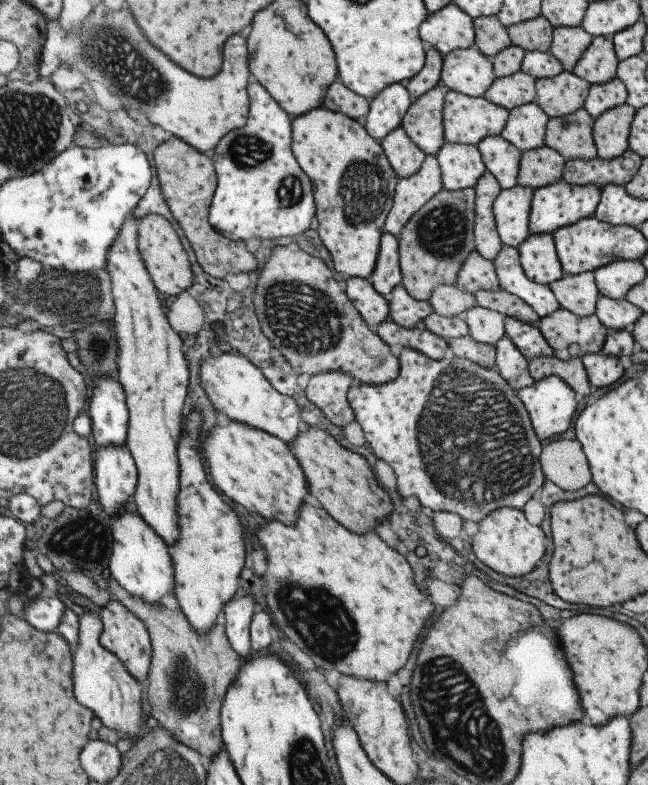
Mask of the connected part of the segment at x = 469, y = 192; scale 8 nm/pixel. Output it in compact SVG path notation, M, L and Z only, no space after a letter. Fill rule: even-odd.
M474 188L448 191L443 189L408 220L400 234L399 266L401 286L418 301L429 301L438 286L457 284L458 272L475 251Z

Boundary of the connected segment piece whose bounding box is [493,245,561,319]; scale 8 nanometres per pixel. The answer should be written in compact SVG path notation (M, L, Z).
M503 245L493 264L501 289L526 302L539 319L561 308L548 285L536 284L525 276L517 248Z

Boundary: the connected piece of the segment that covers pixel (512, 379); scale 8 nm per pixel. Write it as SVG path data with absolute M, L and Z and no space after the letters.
M504 336L495 348L495 369L514 391L518 392L534 382L529 372L529 362L520 354L520 350L510 338Z

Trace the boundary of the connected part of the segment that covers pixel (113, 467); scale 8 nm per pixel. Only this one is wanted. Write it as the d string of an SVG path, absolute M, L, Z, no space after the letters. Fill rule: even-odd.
M104 446L96 450L94 460L99 502L112 517L131 508L137 486L137 468L126 446Z

